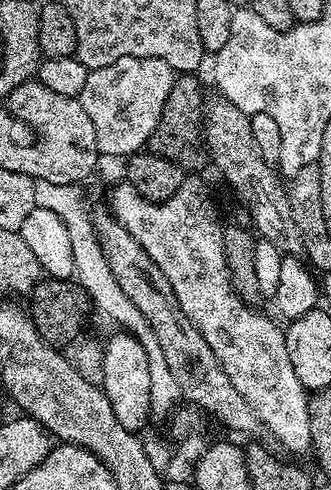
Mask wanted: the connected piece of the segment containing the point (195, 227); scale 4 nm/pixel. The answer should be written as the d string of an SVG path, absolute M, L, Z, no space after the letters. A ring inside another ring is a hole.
M188 176L170 200L151 202L127 180L120 180L112 190L110 213L138 240L150 260L162 268L182 312L206 336L206 344L214 348L214 356L218 356L226 376L230 376L230 384L254 408L261 427L269 430L290 453L307 455L312 444L309 391L294 374L290 352L286 352L284 330L243 302L232 287L226 268L224 226L208 195L207 184L200 176Z

